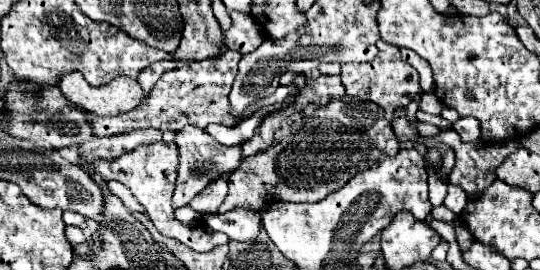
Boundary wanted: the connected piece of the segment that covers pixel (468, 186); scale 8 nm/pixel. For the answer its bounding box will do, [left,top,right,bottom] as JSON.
[437,129,521,197]

